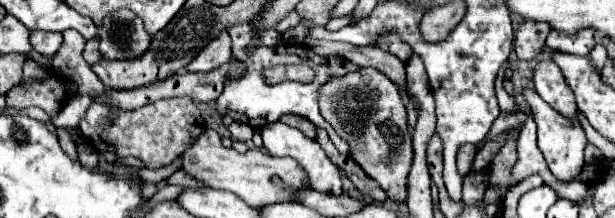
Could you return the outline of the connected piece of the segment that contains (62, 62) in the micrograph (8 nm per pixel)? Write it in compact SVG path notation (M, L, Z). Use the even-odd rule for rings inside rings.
M65 30L63 44L53 56L51 66L61 78L71 78L79 86L79 94L93 98L103 94L105 86L95 76L91 66L83 60L83 48L85 48L85 38L79 32Z

